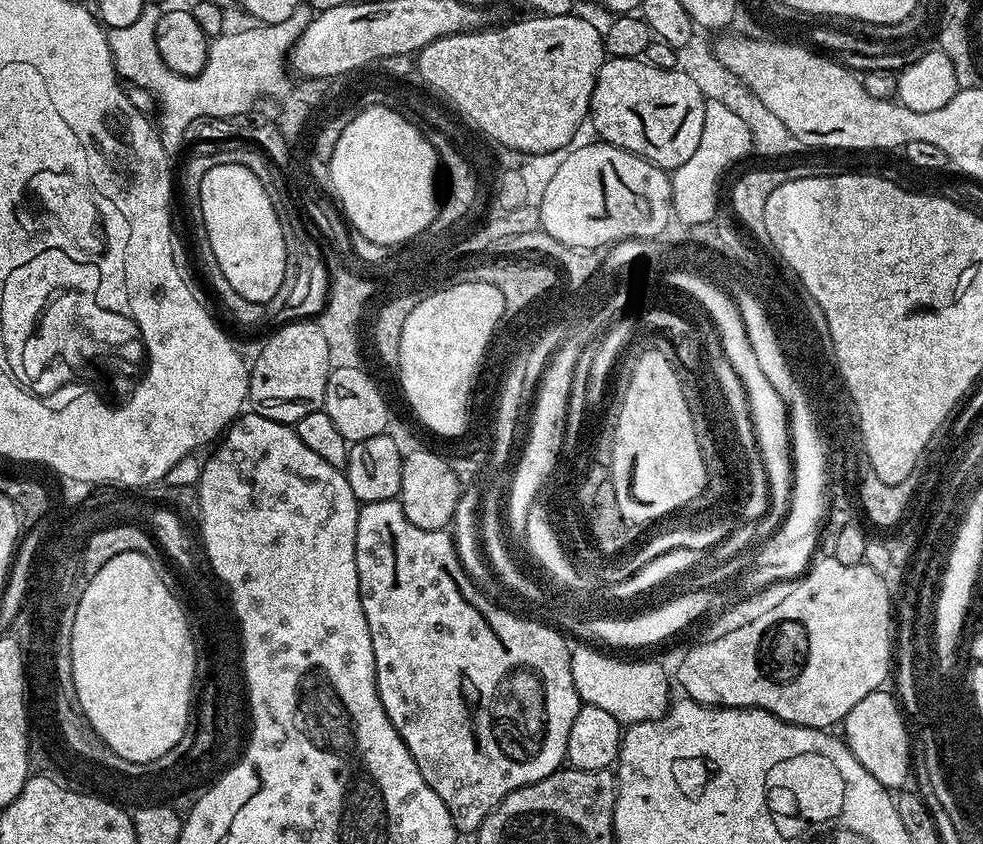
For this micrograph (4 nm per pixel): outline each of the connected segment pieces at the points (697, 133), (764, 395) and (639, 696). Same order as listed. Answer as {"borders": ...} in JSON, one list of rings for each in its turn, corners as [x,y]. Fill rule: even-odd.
{"borders":[[[[608,58],[600,68],[592,91],[590,119],[596,127],[597,137],[603,143],[624,148],[636,156],[643,156],[659,168],[671,170],[682,166],[682,162],[686,162],[686,158],[690,158],[690,154],[698,150],[698,142],[702,138],[705,103],[706,98],[699,92],[693,79],[676,68],[659,69],[643,58]]],[[[696,280],[690,282],[690,288],[696,288],[696,292],[700,292],[700,296],[704,296],[704,303],[701,306],[708,304],[707,311],[712,308],[709,317],[711,319],[716,316],[712,325],[718,334],[724,332],[724,339],[721,340],[724,356],[729,360],[730,366],[734,366],[734,374],[738,374],[738,378],[743,382],[748,395],[748,405],[752,411],[752,425],[756,431],[756,444],[760,448],[760,457],[768,479],[768,508],[755,521],[755,539],[765,542],[781,529],[781,525],[785,523],[792,506],[793,480],[788,476],[788,440],[784,440],[785,404],[776,397],[774,388],[770,386],[769,379],[766,378],[765,372],[762,371],[761,365],[758,363],[750,340],[744,340],[744,335],[747,334],[746,326],[740,328],[740,320],[736,320],[736,312],[732,312],[734,302],[731,298],[724,300],[724,296],[720,296],[720,293],[712,292],[712,288],[704,288],[704,284],[696,284]]],[[[584,646],[588,648],[576,648],[571,649],[572,657],[570,658],[570,670],[572,671],[572,677],[574,678],[574,686],[578,690],[581,701],[585,704],[593,704],[594,706],[602,706],[602,710],[607,710],[610,714],[614,714],[614,718],[619,720],[621,725],[627,726],[629,724],[637,724],[638,722],[646,722],[647,720],[656,720],[660,716],[664,715],[668,711],[670,703],[670,695],[668,696],[668,680],[670,684],[670,676],[663,672],[658,665],[652,660],[615,660],[612,656],[607,656],[604,652],[595,652],[595,647]]]]}

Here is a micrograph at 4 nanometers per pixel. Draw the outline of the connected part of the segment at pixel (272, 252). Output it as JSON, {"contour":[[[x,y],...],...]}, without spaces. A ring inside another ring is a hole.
{"contour":[[[246,166],[216,168],[204,180],[204,216],[208,216],[208,232],[212,232],[212,248],[216,248],[228,280],[244,296],[268,300],[276,292],[276,284],[280,284],[280,272],[284,272],[286,241],[266,187]]]}

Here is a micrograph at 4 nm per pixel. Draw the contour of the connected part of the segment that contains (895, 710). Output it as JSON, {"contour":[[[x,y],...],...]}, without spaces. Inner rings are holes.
{"contour":[[[877,690],[866,694],[854,710],[844,717],[846,732],[844,740],[848,748],[858,758],[858,762],[883,788],[900,790],[910,780],[910,755],[908,756],[908,730],[905,713],[901,705],[896,705],[896,700],[885,690]],[[904,784],[904,785],[903,785]],[[896,788],[896,789],[895,789]]]}

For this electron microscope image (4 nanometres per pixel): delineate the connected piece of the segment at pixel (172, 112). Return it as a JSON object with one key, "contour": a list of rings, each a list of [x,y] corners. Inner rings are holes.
{"contour":[[[146,6],[142,14],[138,14],[136,21],[131,26],[118,26],[107,29],[108,45],[112,61],[116,67],[117,77],[121,81],[133,84],[144,92],[149,92],[154,99],[160,103],[160,124],[158,120],[158,131],[164,151],[175,153],[176,147],[181,147],[183,131],[195,119],[206,116],[224,117],[242,114],[257,107],[256,100],[264,100],[269,96],[274,102],[279,101],[287,95],[290,89],[290,60],[289,56],[293,46],[298,42],[300,35],[306,30],[310,19],[307,7],[301,6],[277,24],[265,24],[263,26],[252,26],[256,28],[244,28],[241,32],[225,31],[223,36],[215,37],[208,45],[208,61],[203,70],[197,76],[179,76],[166,62],[162,62],[162,54],[158,54],[156,45],[156,27],[160,21],[161,13],[155,12],[152,6]]]}

